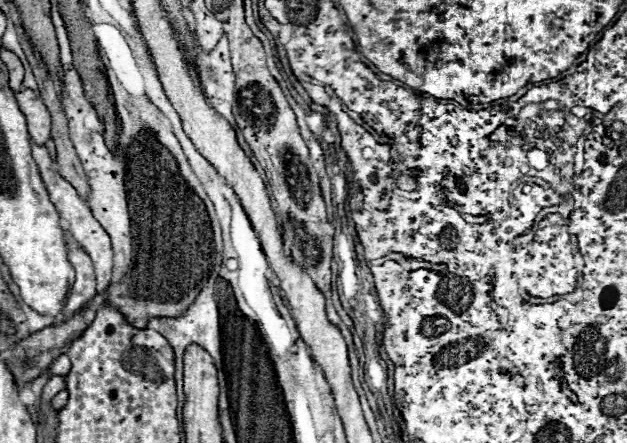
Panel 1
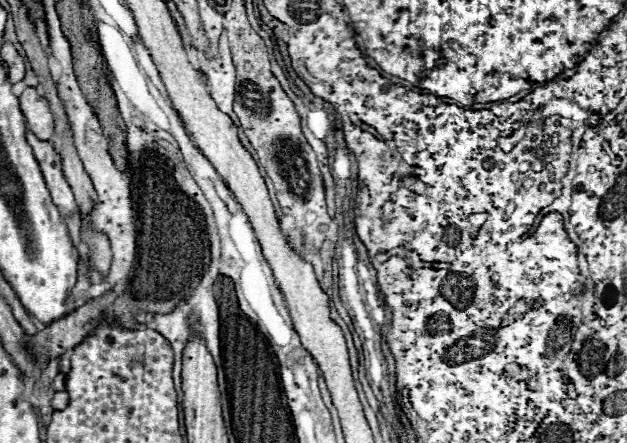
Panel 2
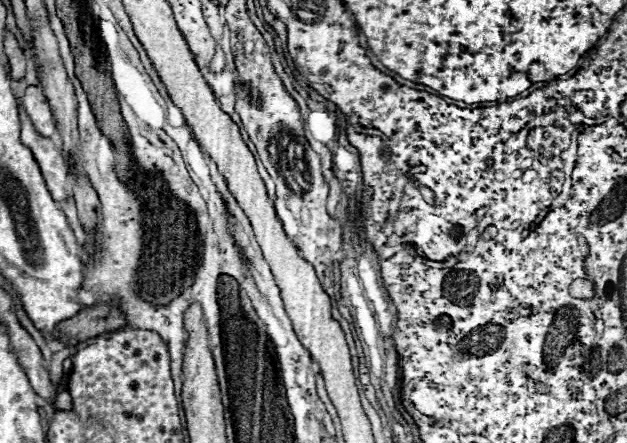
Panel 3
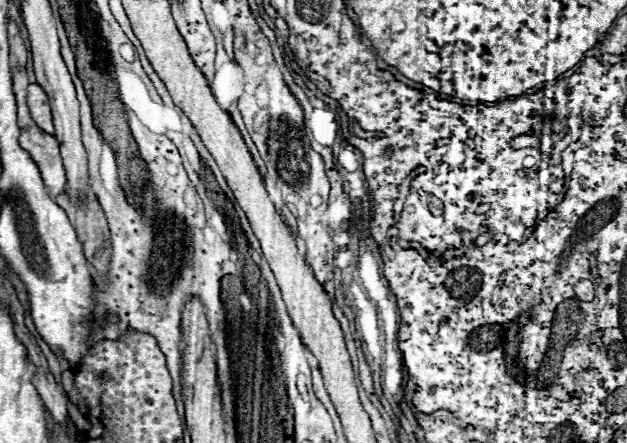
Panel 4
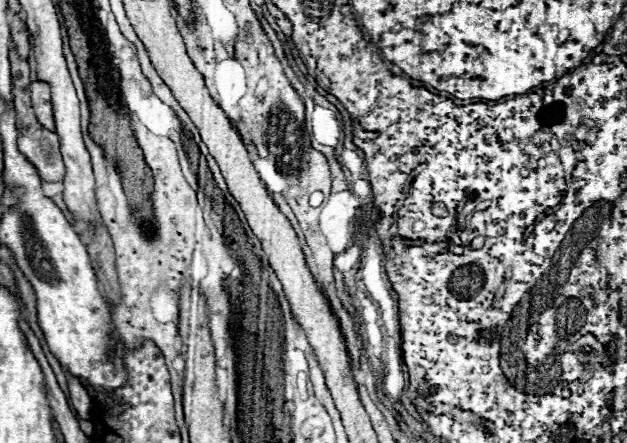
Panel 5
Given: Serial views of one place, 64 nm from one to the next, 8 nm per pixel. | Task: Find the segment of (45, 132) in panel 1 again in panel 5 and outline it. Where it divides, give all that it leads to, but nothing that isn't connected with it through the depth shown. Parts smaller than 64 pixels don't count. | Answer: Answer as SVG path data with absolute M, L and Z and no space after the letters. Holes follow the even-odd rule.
M32 82L30 84L30 98L32 108L40 124L48 130L54 130L54 116L52 116L52 102L50 102L50 88L46 82Z

